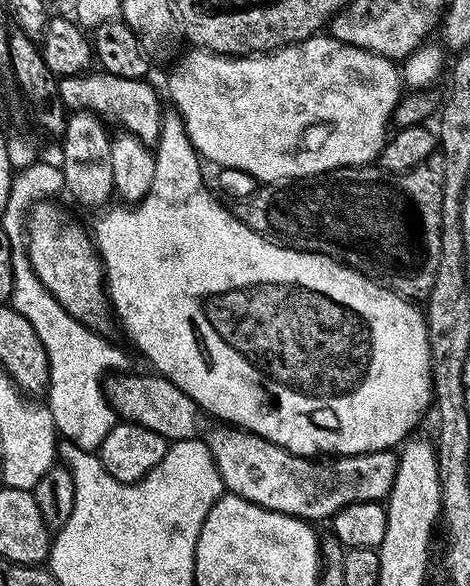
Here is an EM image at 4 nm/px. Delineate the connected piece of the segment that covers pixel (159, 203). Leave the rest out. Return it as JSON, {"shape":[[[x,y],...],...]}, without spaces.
{"shape":[[[175,112],[165,113],[164,127],[160,129],[160,140],[154,147],[154,155],[156,163],[154,164],[154,178],[153,183],[150,184],[149,192],[140,202],[132,205],[117,204],[118,206],[105,209],[100,219],[96,222],[96,234],[94,230],[94,241],[96,249],[100,251],[100,260],[104,263],[104,276],[106,279],[106,289],[108,291],[108,300],[111,309],[114,311],[114,318],[117,323],[124,325],[124,330],[128,333],[128,338],[137,346],[138,349],[144,353],[146,361],[152,365],[151,369],[156,374],[168,378],[175,385],[178,386],[186,394],[190,396],[190,400],[196,402],[199,409],[206,415],[213,414],[216,420],[224,424],[231,424],[233,427],[249,430],[251,434],[262,436],[266,440],[270,440],[274,444],[278,444],[282,448],[286,448],[290,452],[300,454],[304,458],[316,458],[321,450],[321,455],[324,456],[343,456],[346,454],[369,454],[375,450],[390,450],[399,447],[413,433],[412,429],[420,422],[420,417],[424,413],[429,413],[430,407],[434,402],[434,363],[432,361],[432,344],[428,336],[428,320],[423,309],[420,310],[412,302],[407,302],[400,294],[395,294],[395,289],[392,286],[381,286],[379,282],[375,282],[373,278],[368,278],[361,272],[355,270],[353,266],[347,266],[345,262],[340,262],[337,258],[331,258],[325,254],[315,254],[309,250],[295,250],[292,246],[285,246],[265,235],[260,234],[252,229],[243,217],[231,214],[225,203],[221,201],[215,193],[214,195],[208,191],[208,186],[204,183],[204,174],[200,171],[202,159],[197,154],[196,149],[193,148],[191,140],[188,138],[188,133],[184,131],[184,121],[181,120],[180,115]]]}

